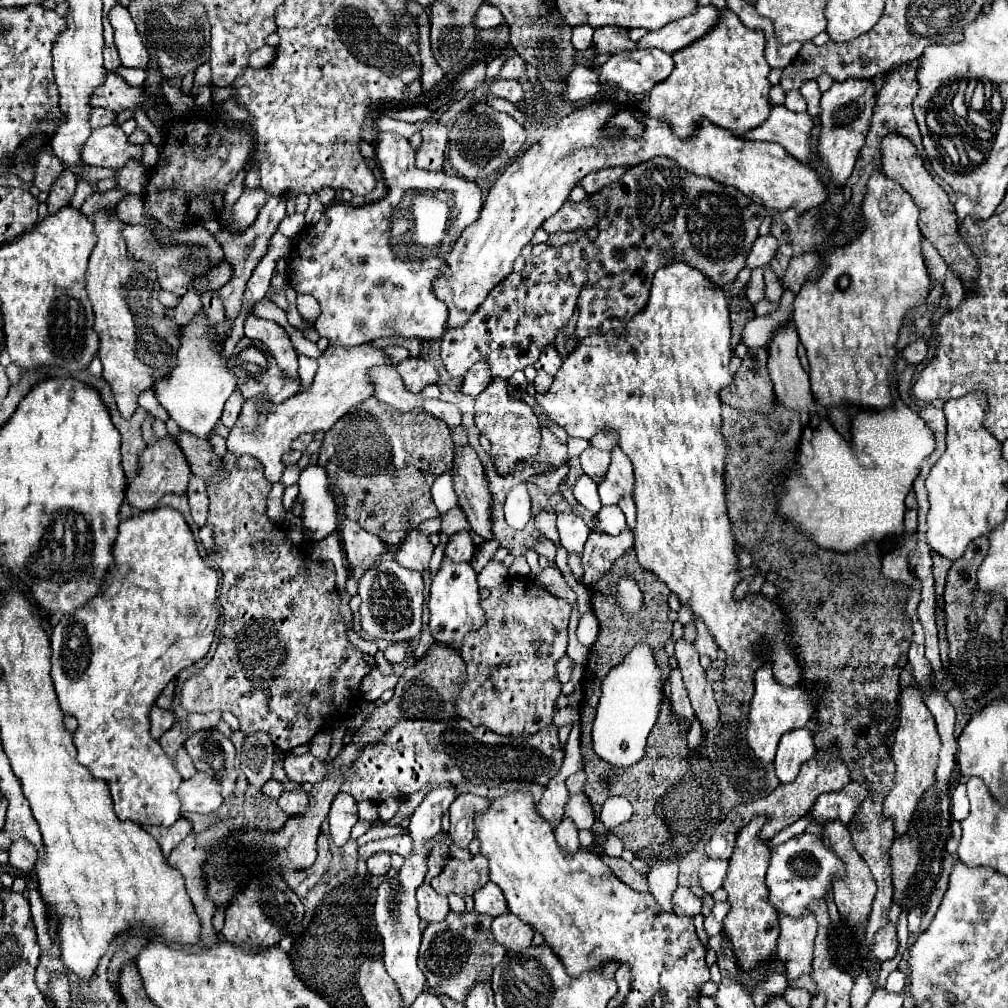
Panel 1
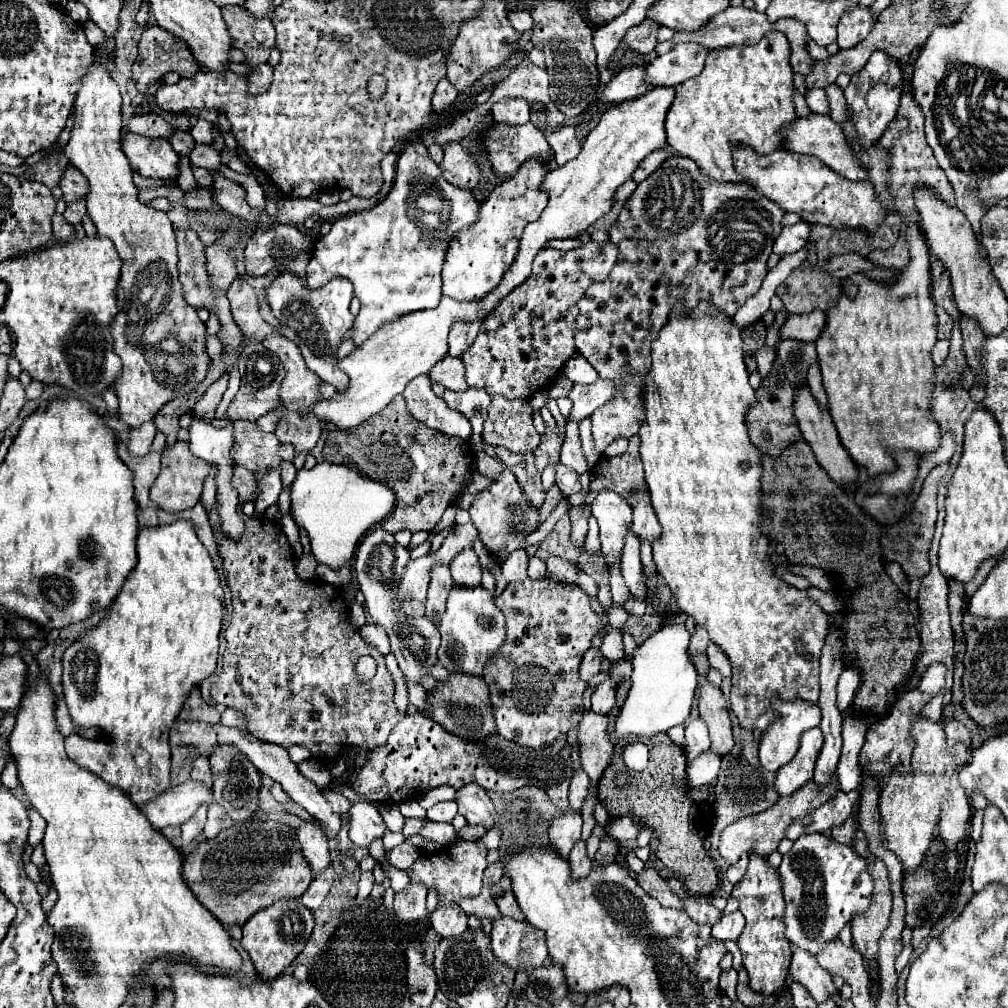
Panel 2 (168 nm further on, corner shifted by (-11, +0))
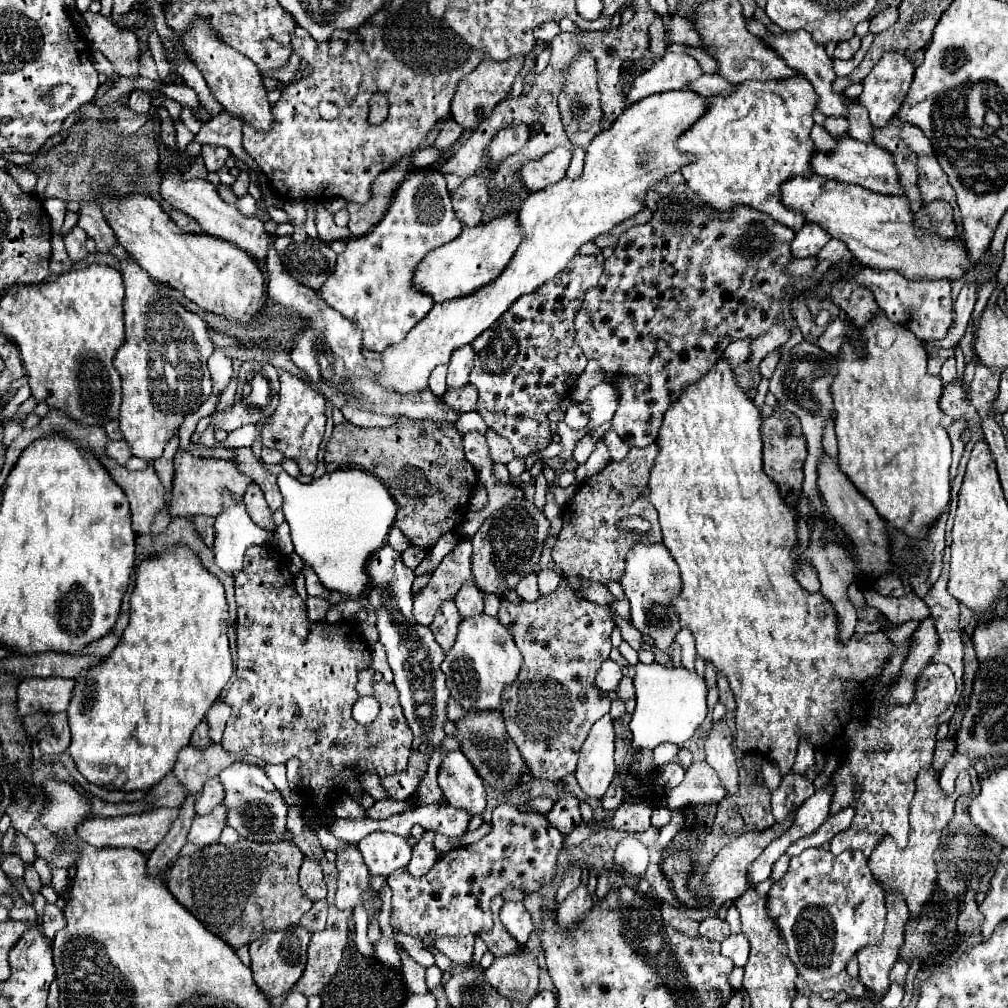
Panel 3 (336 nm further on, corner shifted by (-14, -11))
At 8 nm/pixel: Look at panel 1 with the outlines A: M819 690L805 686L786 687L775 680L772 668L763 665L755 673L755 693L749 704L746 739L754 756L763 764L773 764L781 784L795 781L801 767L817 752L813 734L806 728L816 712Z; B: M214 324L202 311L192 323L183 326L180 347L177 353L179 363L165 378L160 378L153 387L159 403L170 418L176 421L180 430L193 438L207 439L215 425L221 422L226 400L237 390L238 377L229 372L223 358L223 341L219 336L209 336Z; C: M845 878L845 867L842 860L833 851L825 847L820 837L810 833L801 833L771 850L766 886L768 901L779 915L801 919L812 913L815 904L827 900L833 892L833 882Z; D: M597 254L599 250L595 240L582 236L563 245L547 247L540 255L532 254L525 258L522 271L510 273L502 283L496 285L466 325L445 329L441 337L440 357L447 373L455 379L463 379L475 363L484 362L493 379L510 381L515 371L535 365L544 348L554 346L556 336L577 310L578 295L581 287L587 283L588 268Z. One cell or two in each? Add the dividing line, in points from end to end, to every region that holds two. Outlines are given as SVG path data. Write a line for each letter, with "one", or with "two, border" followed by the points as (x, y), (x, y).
A: two, border (803, 728), (798, 727), (788, 730), (779, 739), (773, 763)
B: one
C: one
D: one

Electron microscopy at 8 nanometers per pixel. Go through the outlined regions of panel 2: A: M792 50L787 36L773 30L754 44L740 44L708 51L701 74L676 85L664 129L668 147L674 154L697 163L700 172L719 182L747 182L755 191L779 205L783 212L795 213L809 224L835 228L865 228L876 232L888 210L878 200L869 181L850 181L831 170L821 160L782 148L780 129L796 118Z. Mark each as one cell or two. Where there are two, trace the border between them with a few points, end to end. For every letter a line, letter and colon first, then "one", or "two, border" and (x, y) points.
A: two, border (781, 148), (760, 154), (750, 145), (733, 143), (729, 147), (733, 167), (744, 181)

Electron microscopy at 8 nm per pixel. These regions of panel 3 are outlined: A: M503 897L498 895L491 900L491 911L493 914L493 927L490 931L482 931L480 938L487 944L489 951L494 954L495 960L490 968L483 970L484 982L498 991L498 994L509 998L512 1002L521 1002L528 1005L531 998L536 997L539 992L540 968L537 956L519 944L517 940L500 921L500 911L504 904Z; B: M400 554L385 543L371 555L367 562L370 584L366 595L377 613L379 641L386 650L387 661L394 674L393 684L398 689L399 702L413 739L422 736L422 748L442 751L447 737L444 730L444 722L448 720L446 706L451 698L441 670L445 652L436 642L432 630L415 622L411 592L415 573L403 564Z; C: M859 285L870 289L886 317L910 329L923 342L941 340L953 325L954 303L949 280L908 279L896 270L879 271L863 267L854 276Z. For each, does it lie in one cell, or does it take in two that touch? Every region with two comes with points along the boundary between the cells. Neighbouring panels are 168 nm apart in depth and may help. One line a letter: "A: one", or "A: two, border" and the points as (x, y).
A: two, border (524, 946), (514, 953), (495, 958)
B: one
C: one

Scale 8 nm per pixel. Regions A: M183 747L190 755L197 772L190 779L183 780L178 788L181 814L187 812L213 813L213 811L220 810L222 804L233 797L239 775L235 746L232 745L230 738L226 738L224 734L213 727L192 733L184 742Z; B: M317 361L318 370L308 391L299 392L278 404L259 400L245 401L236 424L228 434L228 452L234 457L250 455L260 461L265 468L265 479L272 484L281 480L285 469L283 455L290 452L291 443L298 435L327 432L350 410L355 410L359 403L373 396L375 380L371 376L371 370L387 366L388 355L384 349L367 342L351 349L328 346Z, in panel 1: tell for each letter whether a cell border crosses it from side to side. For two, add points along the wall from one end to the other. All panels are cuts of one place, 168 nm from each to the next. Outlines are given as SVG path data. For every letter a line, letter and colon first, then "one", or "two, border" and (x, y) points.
A: two, border (197, 772), (204, 772), (219, 783), (220, 797), (224, 802)
B: one

